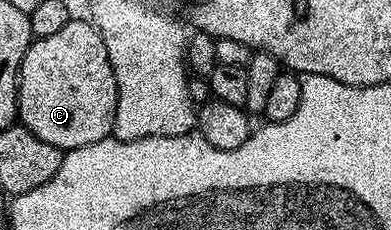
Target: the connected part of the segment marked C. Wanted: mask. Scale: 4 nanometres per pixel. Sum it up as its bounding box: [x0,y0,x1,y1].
[18,17,118,153]

